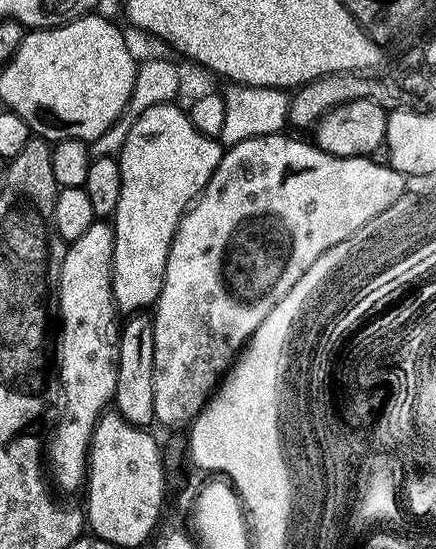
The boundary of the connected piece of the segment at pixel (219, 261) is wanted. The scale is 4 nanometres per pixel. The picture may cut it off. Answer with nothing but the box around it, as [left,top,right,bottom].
[153,131,405,429]

